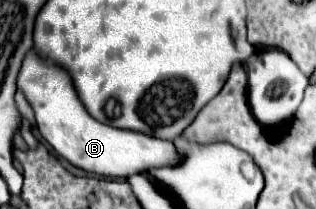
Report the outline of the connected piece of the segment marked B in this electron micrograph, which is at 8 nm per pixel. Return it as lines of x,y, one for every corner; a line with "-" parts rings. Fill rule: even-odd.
32,48
22,62
22,68
18,72
16,88
24,92
26,100
34,108
38,132
42,138
70,164
94,172
100,176
110,178
128,178
132,174
148,172
156,166
166,164
178,164
178,152
172,142
158,140
146,134
138,134
132,130
120,130
112,128
108,124
102,124
94,120
88,110
84,108
82,100
76,94
76,88
72,84
72,76
62,68
38,54
36,48

